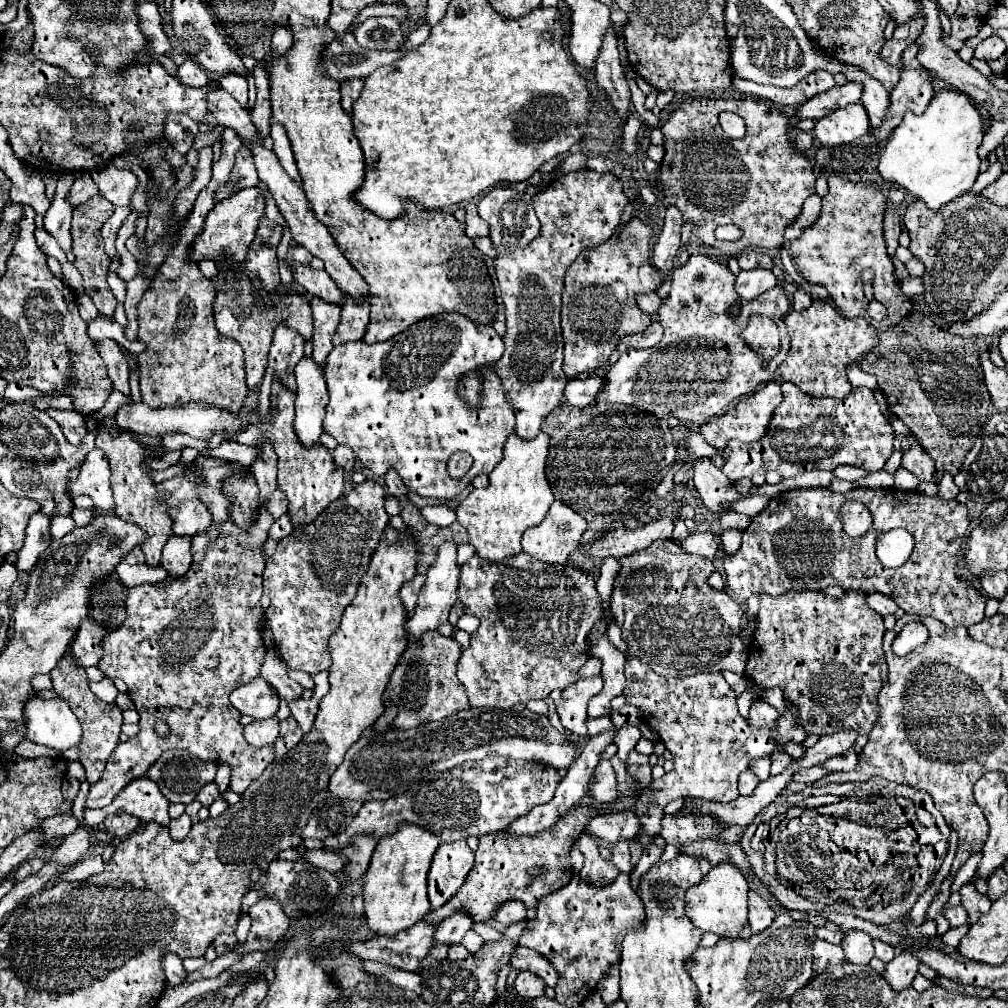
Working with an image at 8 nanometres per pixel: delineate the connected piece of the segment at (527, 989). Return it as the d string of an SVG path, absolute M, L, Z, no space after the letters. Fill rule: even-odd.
M523 970L523 972L519 972L519 976L515 980L515 988L525 998L537 998L537 996L543 996L545 982L541 982L541 978L537 978L537 974Z

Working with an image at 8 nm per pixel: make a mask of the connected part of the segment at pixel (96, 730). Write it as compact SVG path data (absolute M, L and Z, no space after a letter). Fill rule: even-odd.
M69 654L65 658L61 658L57 668L51 672L51 680L53 680L55 694L71 704L71 710L75 712L75 716L79 718L79 722L83 726L83 740L81 740L81 748L79 748L79 752L81 752L79 762L85 766L87 782L89 784L99 782L99 778L101 778L101 774L105 770L107 758L111 756L111 752L119 744L119 734L121 734L121 724L123 724L121 708L117 704L107 704L107 702L99 700L89 690L89 678L87 678L85 670L81 670L73 662L73 658L69 658Z

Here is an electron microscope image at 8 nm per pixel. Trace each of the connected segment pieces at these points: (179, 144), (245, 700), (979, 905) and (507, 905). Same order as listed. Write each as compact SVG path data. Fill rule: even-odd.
M171 114L165 122L165 138L181 154L187 154L191 150L197 132L199 124L191 118L185 118L185 114Z
M261 676L253 678L249 684L243 684L231 692L231 702L241 714L249 714L257 720L275 716L279 708L279 696L275 688Z
M973 882L963 884L959 894L961 894L961 906L967 910L967 914L971 918L969 924L975 924L977 918L983 916L991 908L991 900L985 894L979 894Z
M507 900L507 902L503 902L503 904L497 906L495 920L501 922L501 924L505 924L505 926L509 926L509 924L513 924L517 920L523 920L525 910L527 908L525 908L523 902L519 902L519 900Z

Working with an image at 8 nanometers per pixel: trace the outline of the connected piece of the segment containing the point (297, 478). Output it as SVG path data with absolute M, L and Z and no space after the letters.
M275 376L273 384L271 384L271 410L269 410L271 418L267 418L265 422L251 424L235 440L241 444L261 444L263 440L269 440L273 444L273 450L279 458L279 462L277 462L279 488L287 494L289 514L291 514L293 524L301 526L301 524L313 522L321 510L325 510L335 498L339 498L343 494L345 470L335 466L329 448L325 448L323 444L313 444L307 448L299 442L295 430L293 430L293 418L295 418L293 406L295 406L295 392L289 390L287 386L283 386Z

